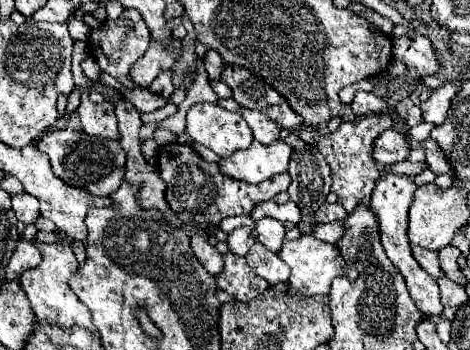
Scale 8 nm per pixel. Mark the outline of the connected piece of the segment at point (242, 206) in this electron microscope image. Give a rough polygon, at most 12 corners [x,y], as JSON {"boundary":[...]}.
{"boundary":[[178,142],[160,148],[168,206],[218,226],[288,190],[288,174],[230,180]]}

